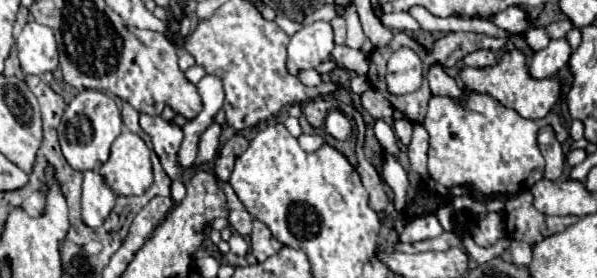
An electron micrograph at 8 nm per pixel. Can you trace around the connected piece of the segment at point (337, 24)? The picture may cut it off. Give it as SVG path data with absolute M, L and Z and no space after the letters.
M338 16L338 20L330 22L334 28L334 36L336 36L336 44L344 44L346 40L346 20L342 16Z

